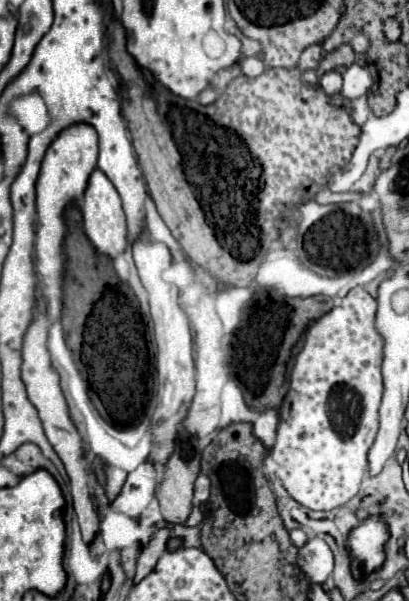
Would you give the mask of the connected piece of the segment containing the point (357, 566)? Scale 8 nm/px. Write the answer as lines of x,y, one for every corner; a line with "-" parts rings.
379,513
361,521
347,537
347,551
351,557
353,579
363,581
381,571
385,563
385,545
389,541
389,525

